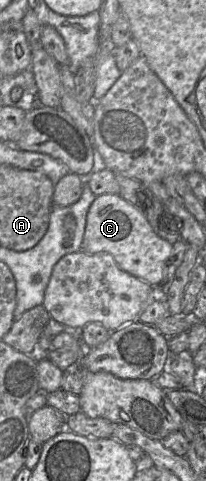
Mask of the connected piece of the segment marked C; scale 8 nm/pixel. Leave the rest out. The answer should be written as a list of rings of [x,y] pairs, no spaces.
[[[102,194],[92,202],[86,219],[81,250],[87,253],[108,252],[118,266],[152,287],[161,286],[166,261],[173,245],[161,238],[145,215],[119,194]]]

